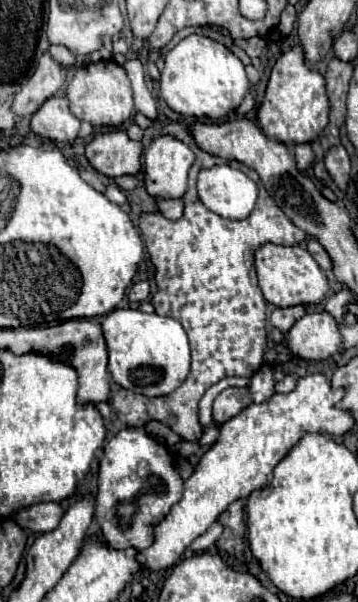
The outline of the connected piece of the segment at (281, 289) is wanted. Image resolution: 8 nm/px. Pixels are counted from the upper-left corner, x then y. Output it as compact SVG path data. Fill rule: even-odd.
M265 243L255 251L255 271L259 279L259 287L263 291L265 301L277 307L291 307L291 305L315 305L319 303L329 285L321 267L317 267L315 259L301 247L301 245L277 245Z

